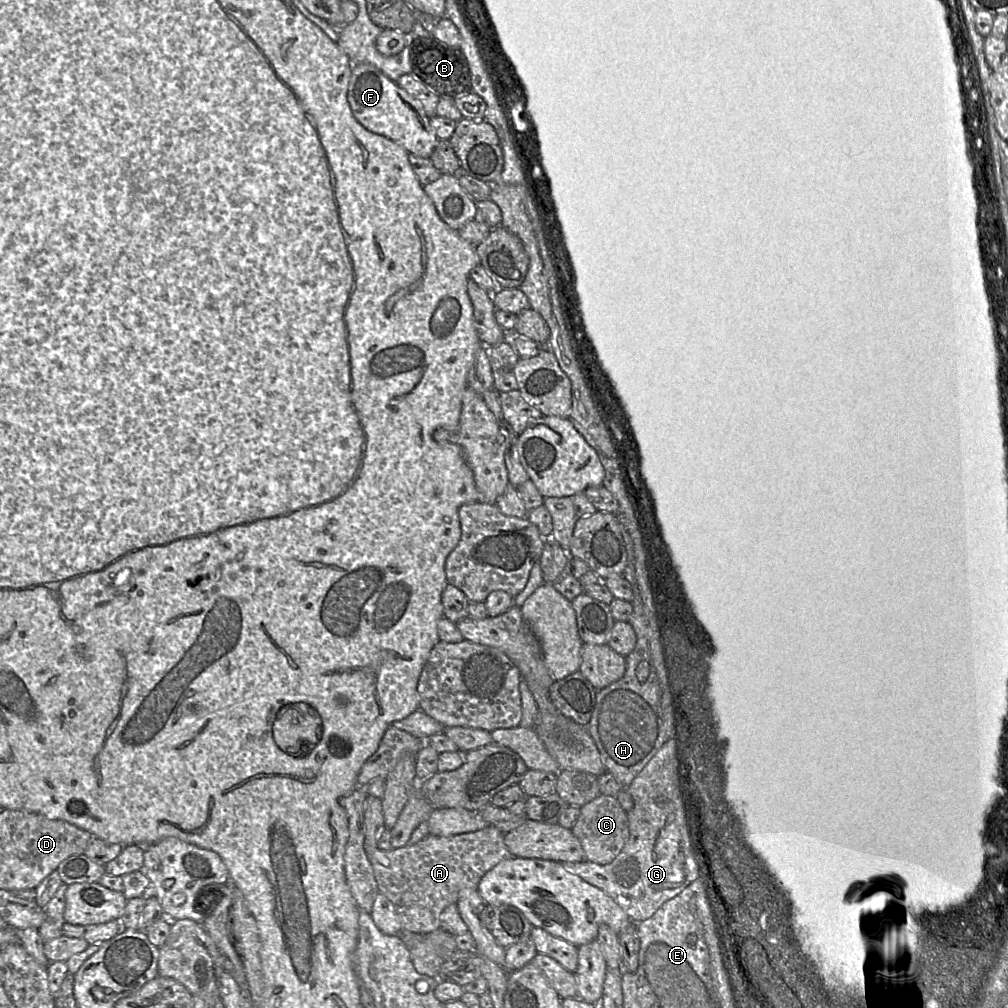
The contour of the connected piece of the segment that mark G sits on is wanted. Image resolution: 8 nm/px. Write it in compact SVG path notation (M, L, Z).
M674 738L661 746L626 789L633 798L634 806L627 812L629 838L619 855L606 865L590 861L561 864L570 873L579 876L610 896L629 918L638 924L650 918L666 901L677 896L699 877L699 867L692 850L685 818Z

